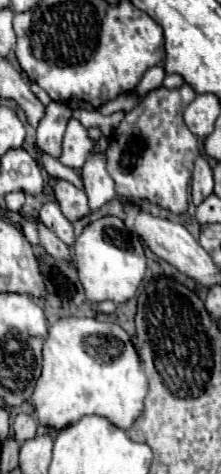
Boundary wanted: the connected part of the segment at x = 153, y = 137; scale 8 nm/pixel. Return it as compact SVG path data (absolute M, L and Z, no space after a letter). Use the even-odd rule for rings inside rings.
M190 85L178 89L158 87L148 91L140 103L124 115L122 123L108 139L108 173L116 183L116 193L126 199L146 199L176 215L188 211L190 177L198 155L198 137L184 125L182 113L196 97Z

